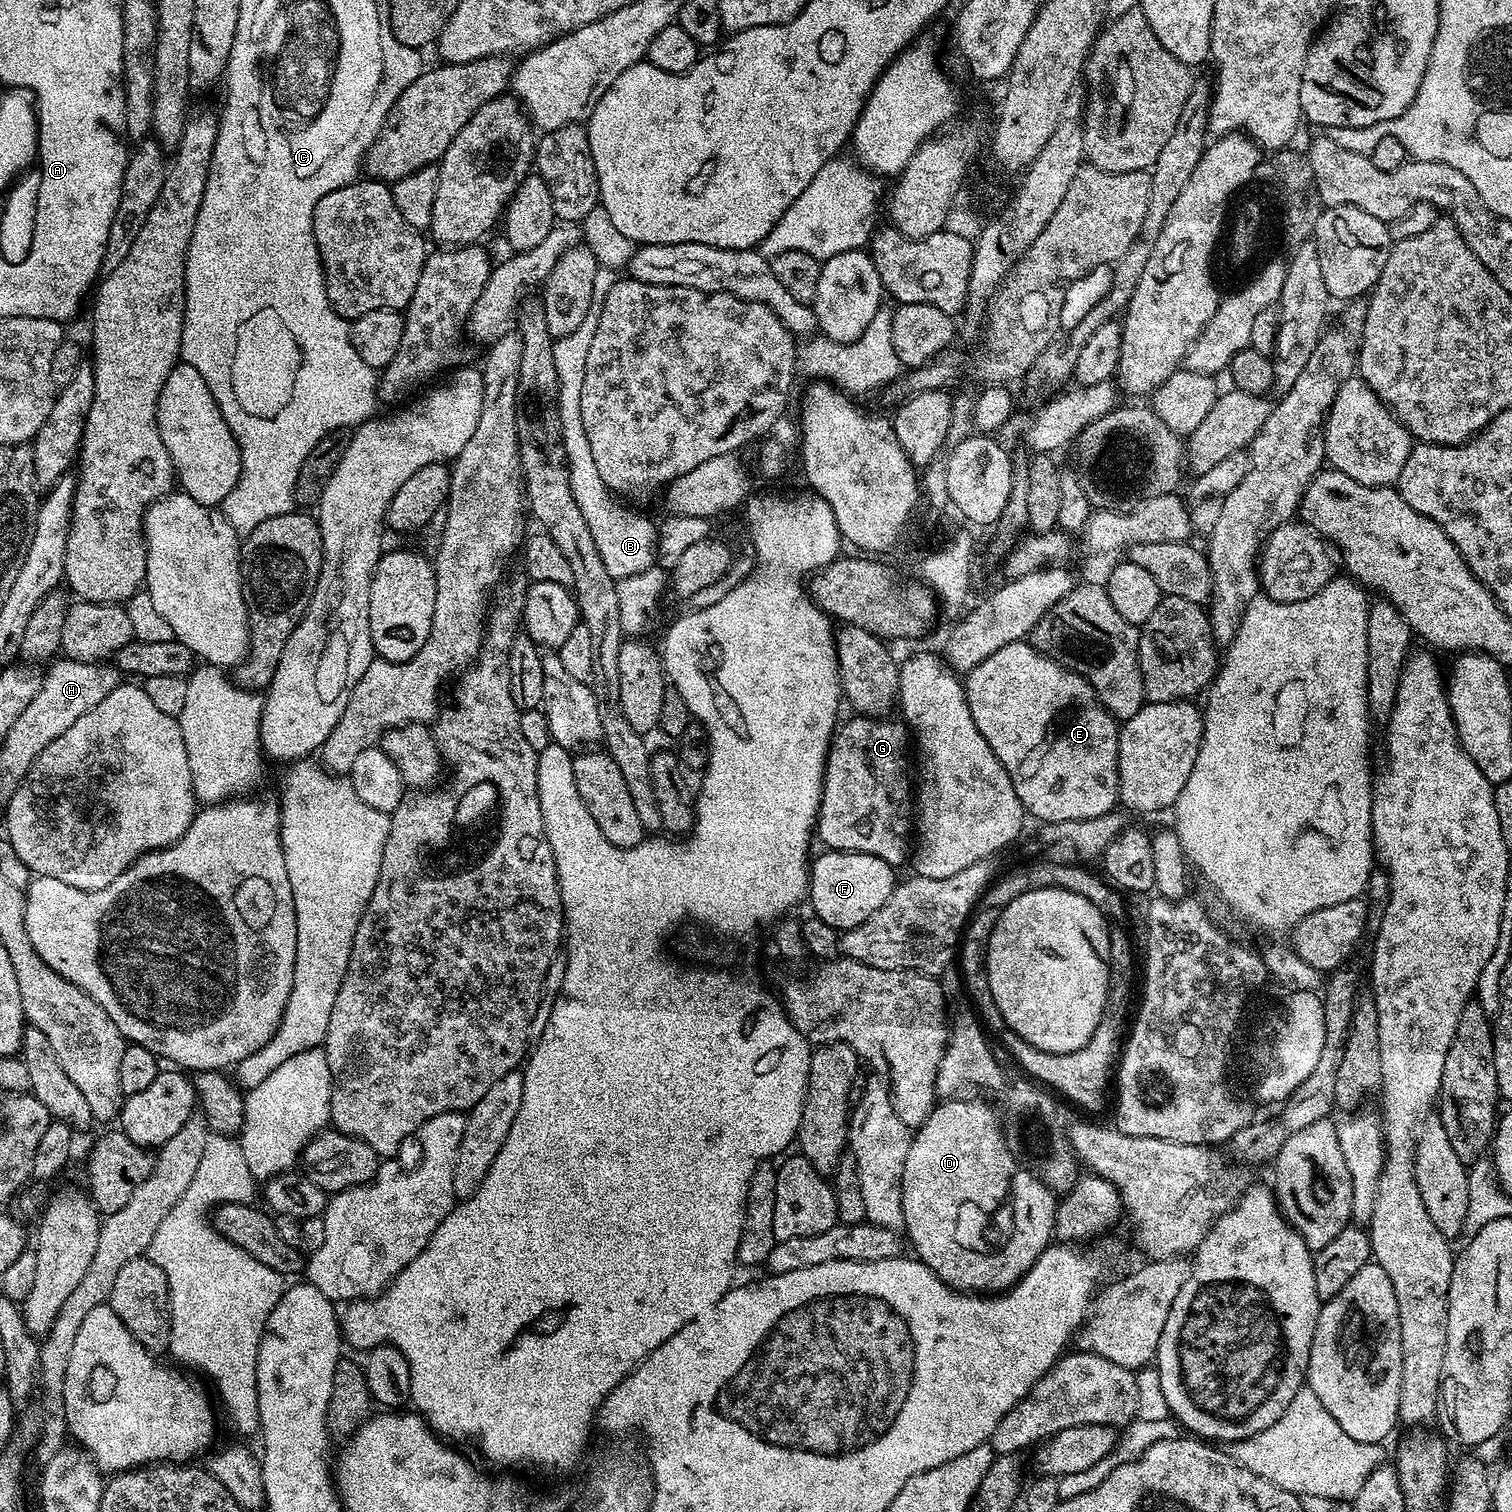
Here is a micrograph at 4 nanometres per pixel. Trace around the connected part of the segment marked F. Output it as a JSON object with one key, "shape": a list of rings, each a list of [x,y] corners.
{"shape":[[[821,851],[821,856],[811,861],[808,877],[807,899],[812,900],[815,919],[826,922],[826,926],[837,930],[854,928],[867,919],[890,898],[898,885],[893,865],[874,858],[874,854],[861,852]]]}

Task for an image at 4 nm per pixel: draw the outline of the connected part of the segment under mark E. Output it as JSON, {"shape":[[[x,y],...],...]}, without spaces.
{"shape":[[[1015,640],[978,662],[962,683],[978,734],[990,742],[990,750],[1010,774],[1014,794],[1018,794],[1021,809],[1029,817],[1037,816],[1044,824],[1057,824],[1098,818],[1117,807],[1120,724],[1100,705],[1086,678],[1044,656],[1031,643]]]}

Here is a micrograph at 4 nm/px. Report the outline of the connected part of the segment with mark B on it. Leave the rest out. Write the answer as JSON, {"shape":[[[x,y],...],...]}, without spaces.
{"shape":[[[594,302],[590,310],[586,310],[585,320],[571,334],[555,337],[553,346],[555,369],[558,374],[557,404],[560,407],[564,444],[568,455],[569,486],[573,490],[574,501],[582,510],[582,517],[589,523],[590,533],[602,562],[606,564],[607,570],[616,581],[630,578],[630,574],[642,574],[642,570],[655,564],[670,572],[676,568],[686,549],[697,542],[709,539],[711,521],[705,516],[669,515],[658,530],[656,542],[655,526],[644,516],[623,512],[616,505],[617,497],[598,474],[597,463],[594,462],[593,451],[590,450],[589,439],[583,428],[581,397],[582,378],[586,375],[586,358],[590,355],[594,330],[598,330],[599,317],[600,305]]]}

